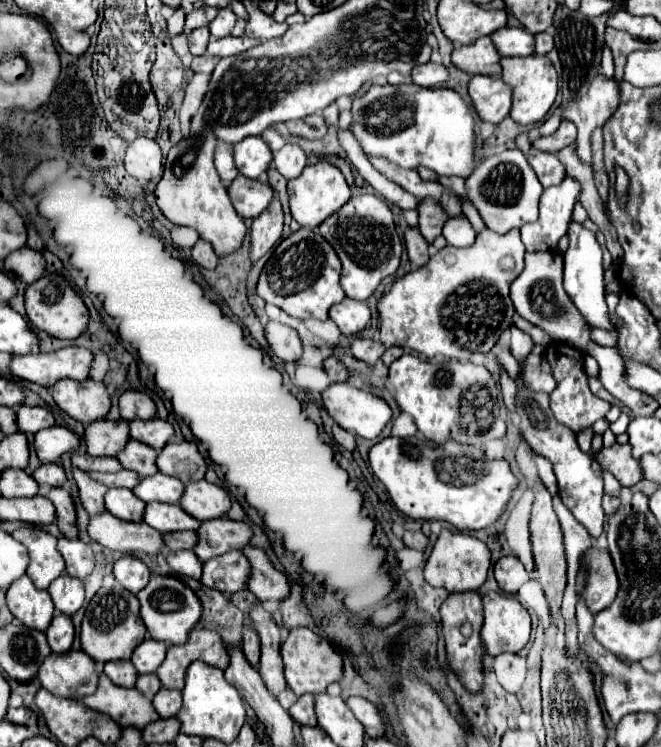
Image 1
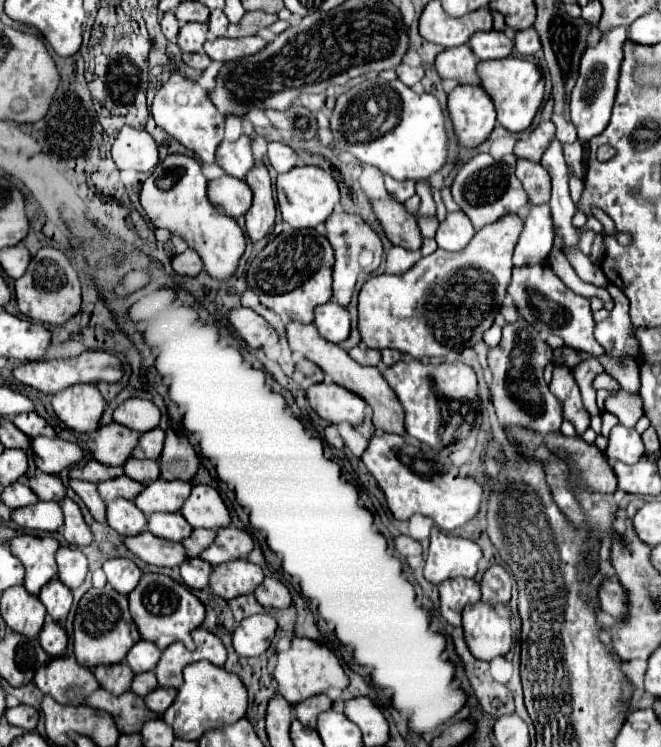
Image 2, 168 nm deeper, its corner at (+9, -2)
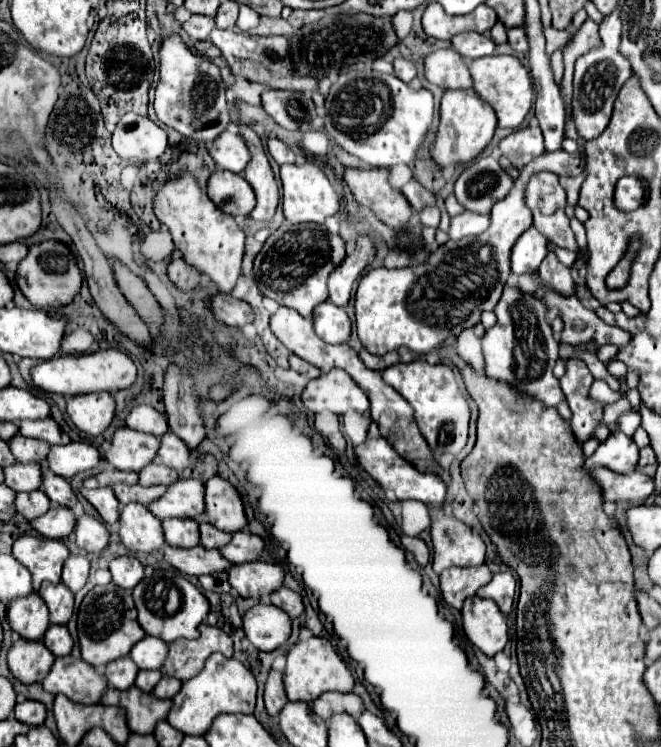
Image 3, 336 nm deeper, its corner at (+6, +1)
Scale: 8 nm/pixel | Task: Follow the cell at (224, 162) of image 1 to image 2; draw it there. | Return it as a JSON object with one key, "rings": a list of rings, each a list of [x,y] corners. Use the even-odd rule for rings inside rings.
{"rings":[[[173,73],[163,87],[157,91],[153,105],[151,105],[151,115],[155,123],[165,129],[171,137],[175,137],[181,145],[191,149],[205,165],[215,165],[215,153],[219,143],[223,141],[223,123],[225,117],[219,115],[215,105],[207,97],[207,89],[201,85]]]}

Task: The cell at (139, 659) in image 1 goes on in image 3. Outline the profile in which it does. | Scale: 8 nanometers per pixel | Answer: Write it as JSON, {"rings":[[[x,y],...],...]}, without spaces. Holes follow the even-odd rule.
{"rings":[[[144,636],[130,650],[130,658],[140,670],[160,670],[168,654],[168,644],[156,636]]]}

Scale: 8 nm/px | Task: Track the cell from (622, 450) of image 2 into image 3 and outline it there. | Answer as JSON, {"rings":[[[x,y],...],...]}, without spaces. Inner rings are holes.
{"rings":[[[612,432],[596,452],[584,462],[584,468],[590,470],[592,466],[604,466],[608,470],[618,470],[626,474],[634,470],[638,464],[638,446],[630,436],[624,432]]]}

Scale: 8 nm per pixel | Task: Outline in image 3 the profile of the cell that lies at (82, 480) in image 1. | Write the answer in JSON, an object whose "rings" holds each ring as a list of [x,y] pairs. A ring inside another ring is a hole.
{"rings":[[[82,488],[80,494],[98,510],[98,514],[102,516],[102,520],[104,520],[106,524],[118,522],[120,502],[116,500],[116,496],[114,496],[114,492],[112,492],[110,488],[96,488],[96,490]]]}

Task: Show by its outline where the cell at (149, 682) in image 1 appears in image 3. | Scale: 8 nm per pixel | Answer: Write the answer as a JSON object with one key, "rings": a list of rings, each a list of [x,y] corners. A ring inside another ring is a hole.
{"rings":[[[140,670],[140,672],[138,672],[138,678],[136,678],[136,686],[138,686],[140,690],[152,692],[160,678],[162,678],[162,672],[160,672],[160,670]]]}

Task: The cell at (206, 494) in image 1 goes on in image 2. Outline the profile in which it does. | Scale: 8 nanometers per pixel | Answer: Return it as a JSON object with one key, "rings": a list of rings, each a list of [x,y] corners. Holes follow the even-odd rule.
{"rings":[[[195,485],[179,513],[193,529],[219,529],[231,525],[229,511],[211,485]]]}

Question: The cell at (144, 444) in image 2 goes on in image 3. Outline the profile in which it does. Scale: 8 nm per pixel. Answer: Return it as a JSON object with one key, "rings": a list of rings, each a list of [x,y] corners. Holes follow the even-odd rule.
{"rings":[[[166,432],[162,436],[162,444],[160,444],[160,450],[158,450],[154,462],[182,472],[194,464],[194,456],[192,456],[192,450],[176,434]]]}

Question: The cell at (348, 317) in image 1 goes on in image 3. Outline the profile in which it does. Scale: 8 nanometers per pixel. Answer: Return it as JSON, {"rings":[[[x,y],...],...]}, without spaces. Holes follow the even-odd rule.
{"rings":[[[322,302],[314,308],[314,332],[328,344],[342,344],[350,338],[350,318],[344,308]]]}

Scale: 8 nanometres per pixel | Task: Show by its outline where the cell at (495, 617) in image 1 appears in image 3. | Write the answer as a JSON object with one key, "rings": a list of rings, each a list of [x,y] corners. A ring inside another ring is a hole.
{"rings":[[[480,596],[466,598],[462,606],[462,626],[468,640],[486,656],[504,650],[508,642],[506,618],[494,600],[484,600]]]}

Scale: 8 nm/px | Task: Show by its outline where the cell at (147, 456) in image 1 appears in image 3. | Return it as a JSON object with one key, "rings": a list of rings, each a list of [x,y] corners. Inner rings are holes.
{"rings":[[[148,464],[142,472],[140,472],[140,484],[142,486],[156,486],[156,484],[164,484],[170,486],[178,480],[178,472],[168,468],[168,466],[158,466],[158,464]]]}

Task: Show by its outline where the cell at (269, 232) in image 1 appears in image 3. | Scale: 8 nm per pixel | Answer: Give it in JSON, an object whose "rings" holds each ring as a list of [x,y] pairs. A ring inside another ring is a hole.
{"rings":[[[238,122],[236,128],[238,128],[238,134],[242,136],[242,140],[246,142],[248,150],[252,152],[252,160],[244,170],[244,178],[254,188],[258,204],[252,210],[250,216],[254,220],[270,220],[276,212],[276,206],[278,206],[278,184],[274,180],[274,172],[268,164],[268,156],[262,148],[262,142],[260,142],[258,134],[242,122]]]}

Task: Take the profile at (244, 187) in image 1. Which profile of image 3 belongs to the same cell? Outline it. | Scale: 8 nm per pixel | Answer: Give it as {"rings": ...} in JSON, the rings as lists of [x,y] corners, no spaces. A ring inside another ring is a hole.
{"rings":[[[216,170],[208,180],[210,200],[230,216],[248,216],[256,206],[252,186],[242,178],[242,174]]]}

